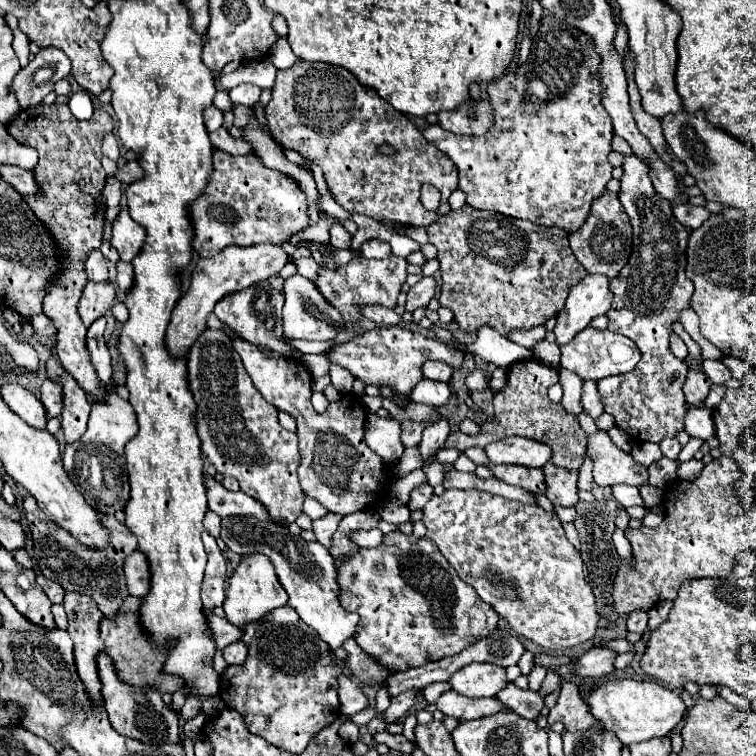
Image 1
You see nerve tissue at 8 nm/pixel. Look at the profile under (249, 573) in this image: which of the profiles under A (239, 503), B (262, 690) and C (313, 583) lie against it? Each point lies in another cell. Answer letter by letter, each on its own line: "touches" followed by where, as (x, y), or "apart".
A: apart
B: touches (264, 616)
C: touches (274, 572)

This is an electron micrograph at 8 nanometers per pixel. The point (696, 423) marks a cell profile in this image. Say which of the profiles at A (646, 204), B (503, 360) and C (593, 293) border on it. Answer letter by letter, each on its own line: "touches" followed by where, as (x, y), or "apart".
A: touches (684, 417)
B: apart
C: apart

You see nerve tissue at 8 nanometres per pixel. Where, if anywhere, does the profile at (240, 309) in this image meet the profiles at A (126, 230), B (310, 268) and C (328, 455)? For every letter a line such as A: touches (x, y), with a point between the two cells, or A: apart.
A: apart
B: apart
C: touches (247, 341)

